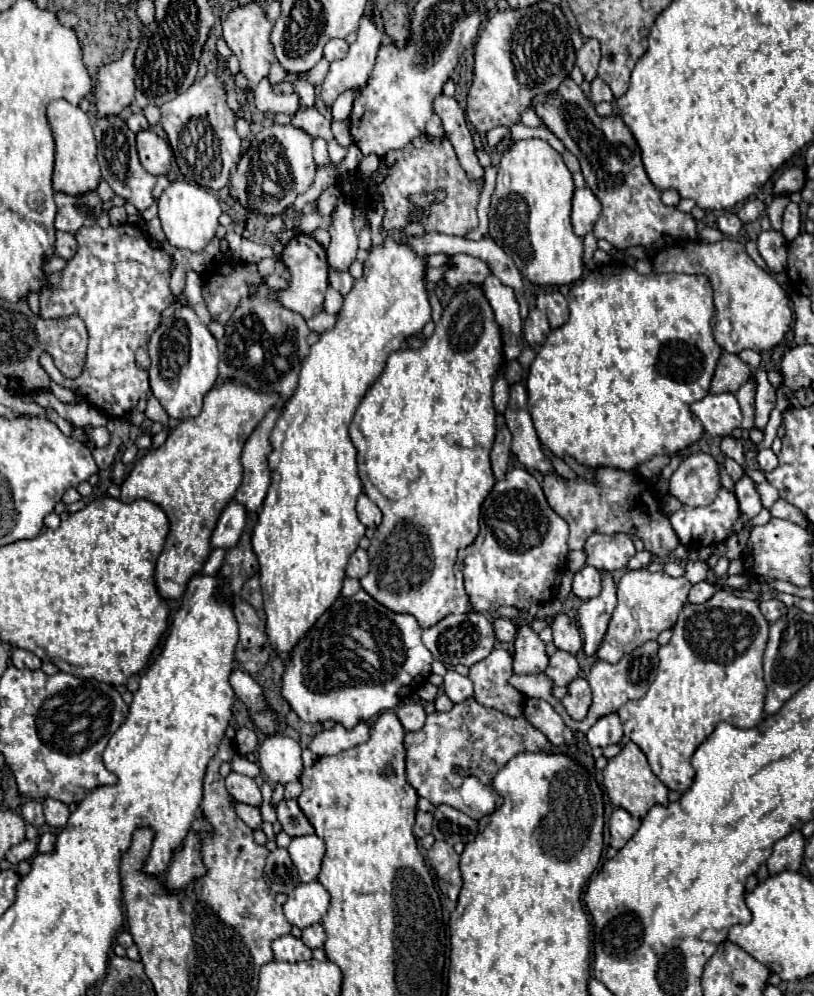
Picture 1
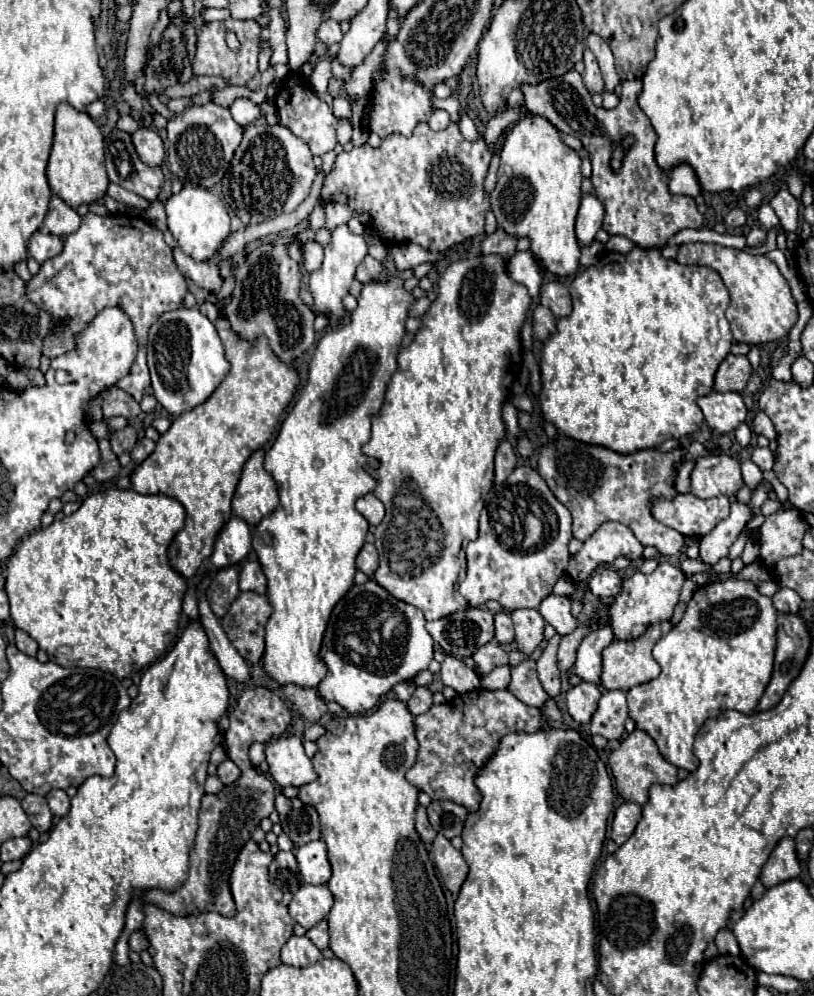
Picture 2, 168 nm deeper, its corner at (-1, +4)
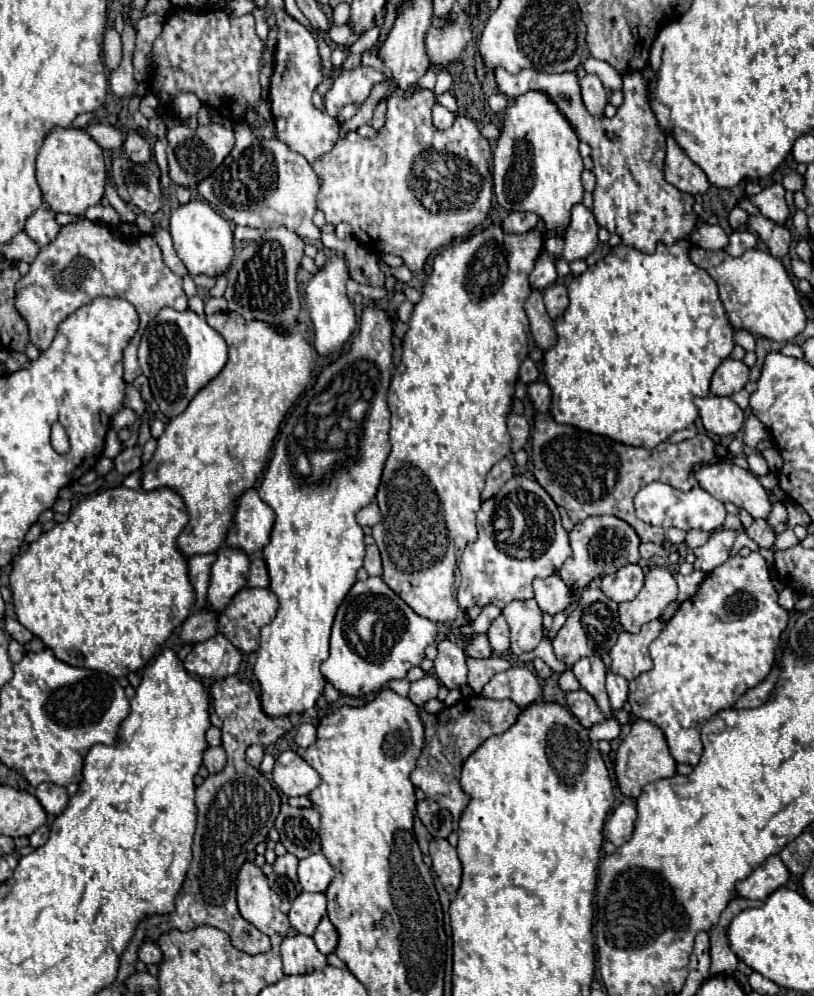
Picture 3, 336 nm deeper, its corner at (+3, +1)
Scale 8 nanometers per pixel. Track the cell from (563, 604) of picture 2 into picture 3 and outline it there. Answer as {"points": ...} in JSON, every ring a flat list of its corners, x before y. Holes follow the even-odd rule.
{"points":[[549,575,545,579,535,579,533,581,533,591,535,591,535,601,539,603,543,613,559,613,571,603,571,591,569,587,561,581,559,575]]}

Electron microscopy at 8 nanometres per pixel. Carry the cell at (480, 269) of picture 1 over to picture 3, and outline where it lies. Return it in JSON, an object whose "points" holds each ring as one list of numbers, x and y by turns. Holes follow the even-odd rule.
{"points":[[511,213,503,221,503,229,507,233,527,233,537,225,537,221,539,221,537,213]]}

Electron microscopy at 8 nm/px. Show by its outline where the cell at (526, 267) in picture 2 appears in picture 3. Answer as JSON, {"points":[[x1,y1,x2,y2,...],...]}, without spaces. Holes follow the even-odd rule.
{"points":[[543,251,543,253,539,255,539,259,537,259,537,263,535,263,535,269,533,269,529,281,531,281,531,285,533,285,535,289,537,289,537,287,539,287,539,289,545,289,545,287,553,285,555,279,557,279,555,263,553,263,553,261,547,257,547,253]]}

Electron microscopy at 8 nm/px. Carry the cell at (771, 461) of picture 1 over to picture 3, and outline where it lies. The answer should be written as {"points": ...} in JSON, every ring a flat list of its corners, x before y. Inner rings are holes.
{"points":[[749,453,747,455,747,463,749,463,749,471,753,475,767,475,769,469,767,469,767,463,763,459,761,453]]}

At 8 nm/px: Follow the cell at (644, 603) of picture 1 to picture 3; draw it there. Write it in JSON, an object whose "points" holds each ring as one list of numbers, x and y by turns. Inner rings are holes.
{"points":[[653,567,645,575,645,585,633,601,625,601,619,605,621,625,629,633,637,633,641,625,657,619,663,609,675,601,677,583,669,569]]}

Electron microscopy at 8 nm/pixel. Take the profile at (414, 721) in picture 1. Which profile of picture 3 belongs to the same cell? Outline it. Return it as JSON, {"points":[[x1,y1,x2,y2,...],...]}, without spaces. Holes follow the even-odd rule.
{"points":[[425,675,423,679,411,683,409,699,411,699,417,707,423,707,429,699,437,697,437,693,439,693,439,681,437,681,437,677]]}

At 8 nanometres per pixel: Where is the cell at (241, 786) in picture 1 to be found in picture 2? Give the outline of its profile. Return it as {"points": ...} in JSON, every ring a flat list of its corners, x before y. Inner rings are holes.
{"points":[[225,760,225,762,221,762,221,764,217,766,217,774,219,774,219,778,221,778,221,782,223,782,223,784,231,786,233,782,237,782,237,780,239,780,241,770,239,770,231,760]]}

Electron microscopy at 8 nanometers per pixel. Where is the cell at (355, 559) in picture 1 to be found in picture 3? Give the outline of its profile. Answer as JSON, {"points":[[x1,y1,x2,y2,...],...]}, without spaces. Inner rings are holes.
{"points":[[369,545,367,547,367,555,365,555,365,571,369,575,381,575,383,573,383,567,381,567,381,555,379,555,379,549,375,545]]}

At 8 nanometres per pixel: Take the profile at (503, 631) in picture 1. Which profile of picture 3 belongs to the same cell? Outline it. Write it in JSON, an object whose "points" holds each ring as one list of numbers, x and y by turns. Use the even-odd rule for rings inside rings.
{"points":[[499,615,491,623,491,627,487,631,487,637,489,637,489,643,491,643,495,653,505,653,509,649,509,625,507,625,503,615]]}

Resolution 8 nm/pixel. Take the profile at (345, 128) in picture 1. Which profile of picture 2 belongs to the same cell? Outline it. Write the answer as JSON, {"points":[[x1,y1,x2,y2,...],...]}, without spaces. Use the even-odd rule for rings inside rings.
{"points":[[335,98,333,100,333,114,337,116,337,120,341,120,341,118,351,120,351,104,345,98]]}

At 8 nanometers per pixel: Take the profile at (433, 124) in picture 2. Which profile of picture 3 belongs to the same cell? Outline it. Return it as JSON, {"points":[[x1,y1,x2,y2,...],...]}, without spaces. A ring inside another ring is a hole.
{"points":[[439,103,433,105,433,125,437,129,449,129,453,125,453,121,455,121,455,113,451,113,449,109,445,109]]}

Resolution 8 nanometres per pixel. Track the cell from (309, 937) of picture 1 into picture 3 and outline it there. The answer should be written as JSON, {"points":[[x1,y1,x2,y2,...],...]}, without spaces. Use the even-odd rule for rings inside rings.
{"points":[[323,917,323,919,321,919,321,923,319,923,319,927,317,927,313,939,315,939,317,949,319,949,323,955,329,955,329,953,335,951,339,935,337,935,337,929,333,927,333,923,329,921,329,917]]}

